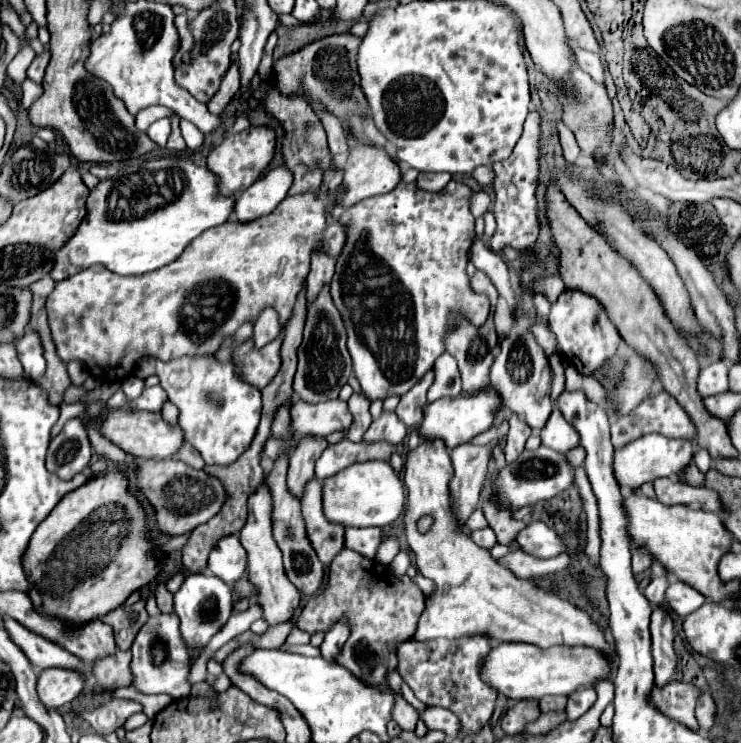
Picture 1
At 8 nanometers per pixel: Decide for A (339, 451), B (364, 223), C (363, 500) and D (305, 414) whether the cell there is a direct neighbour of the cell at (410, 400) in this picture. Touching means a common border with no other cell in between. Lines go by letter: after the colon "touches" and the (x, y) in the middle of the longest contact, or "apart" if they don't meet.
A: apart
B: touches (416, 382)
C: apart
D: apart

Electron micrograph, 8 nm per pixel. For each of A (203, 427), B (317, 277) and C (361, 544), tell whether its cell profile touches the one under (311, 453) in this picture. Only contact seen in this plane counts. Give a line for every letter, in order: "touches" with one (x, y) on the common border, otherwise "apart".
A: apart
B: apart
C: apart

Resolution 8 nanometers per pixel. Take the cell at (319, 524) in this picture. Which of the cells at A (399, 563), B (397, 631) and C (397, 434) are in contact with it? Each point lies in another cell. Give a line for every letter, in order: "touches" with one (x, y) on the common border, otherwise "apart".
A: apart
B: touches (334, 556)
C: apart

